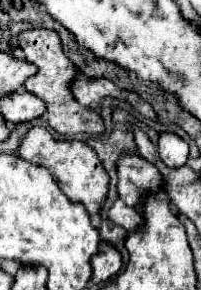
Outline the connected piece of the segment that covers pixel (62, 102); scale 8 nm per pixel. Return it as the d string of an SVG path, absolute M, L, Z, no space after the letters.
M28 29L28 31L22 31L18 35L18 47L24 51L26 59L38 67L38 73L32 75L30 79L26 79L24 87L26 87L26 91L30 91L32 95L40 97L46 103L48 125L56 133L62 133L62 135L70 135L70 133L102 133L104 125L102 125L100 115L96 111L88 109L88 107L82 107L72 97L72 93L68 89L70 81L76 77L76 65L64 55L58 33L52 31L52 29Z

